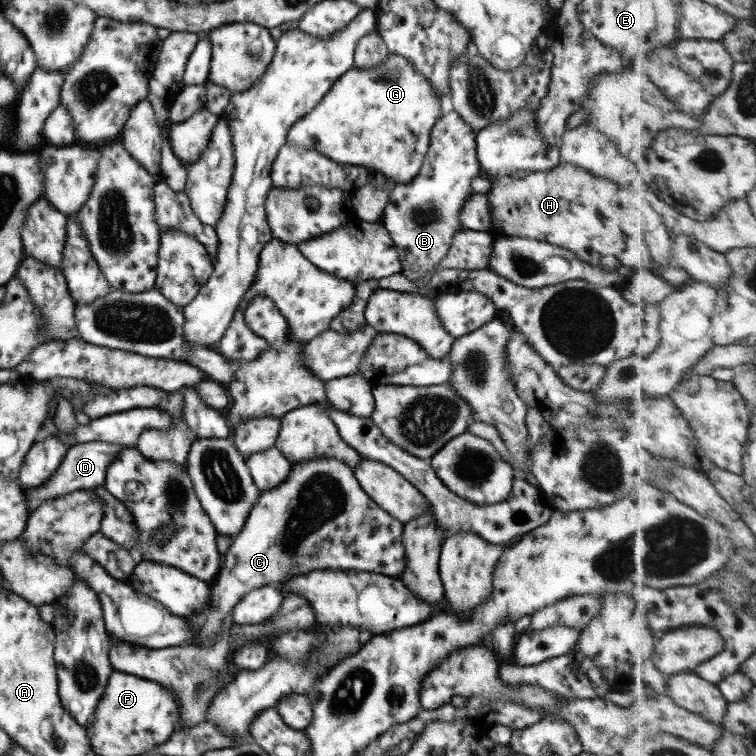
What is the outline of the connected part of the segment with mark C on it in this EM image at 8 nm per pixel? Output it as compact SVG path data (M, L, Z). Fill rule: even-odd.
M336 457L298 461L290 475L279 486L262 493L252 507L246 524L225 553L224 566L210 585L208 612L189 617L193 632L197 632L198 641L210 637L210 641L216 642L222 633L224 618L247 592L270 583L284 583L290 575L314 569L350 569L400 578L407 564L402 536L401 522L364 493L351 466Z

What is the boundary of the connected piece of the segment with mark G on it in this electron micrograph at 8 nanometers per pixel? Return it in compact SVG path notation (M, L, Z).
M402 55L388 57L372 67L352 67L330 87L323 99L288 130L286 142L316 150L338 163L367 167L384 173L395 184L410 182L418 174L429 150L430 132L442 116L442 96L432 83L416 71L413 62Z

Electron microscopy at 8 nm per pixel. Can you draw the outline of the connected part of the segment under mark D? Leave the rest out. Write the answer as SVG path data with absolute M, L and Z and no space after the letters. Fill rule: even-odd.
M94 440L92 442L71 445L67 449L64 460L60 464L58 470L52 474L49 482L40 489L24 489L28 510L32 511L40 506L42 502L53 500L57 496L64 496L76 490L88 490L103 485L106 480L106 470L110 466L110 462L114 462L114 458L124 450L124 445L120 443L108 443L106 441Z

